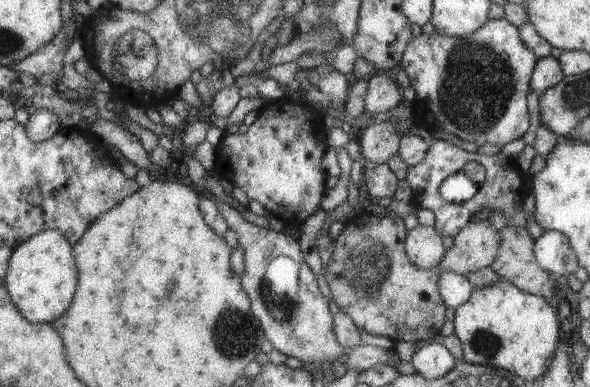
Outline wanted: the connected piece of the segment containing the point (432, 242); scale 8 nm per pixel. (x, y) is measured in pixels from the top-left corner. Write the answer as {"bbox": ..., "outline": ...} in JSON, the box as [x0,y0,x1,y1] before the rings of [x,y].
{"bbox":[406,224,442,269],"outline":[[[416,224],[410,232],[406,232],[406,257],[417,268],[431,269],[438,265],[442,258],[442,240],[432,226]]]}

